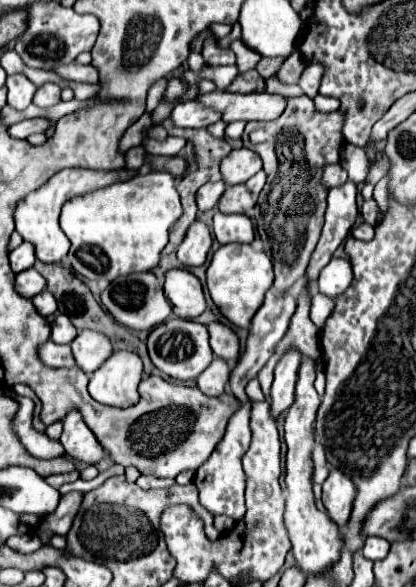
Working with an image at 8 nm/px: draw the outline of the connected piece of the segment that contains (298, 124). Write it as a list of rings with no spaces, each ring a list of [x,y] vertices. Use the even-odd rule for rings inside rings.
[[[308,96],[288,98],[288,108],[272,122],[248,122],[244,136],[244,148],[260,154],[266,172],[266,184],[256,202],[256,230],[264,242],[264,252],[274,264],[274,288],[284,294],[298,278],[304,276],[310,254],[316,248],[320,230],[324,224],[326,194],[320,176],[324,164],[336,164],[340,160],[342,114],[318,112]]]

